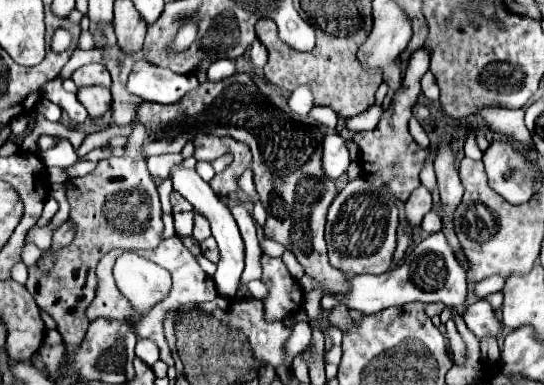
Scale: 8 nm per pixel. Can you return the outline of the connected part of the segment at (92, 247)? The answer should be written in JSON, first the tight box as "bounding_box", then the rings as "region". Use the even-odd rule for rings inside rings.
{"bounding_box":[25,121,163,349],"region":[[[135,121],[133,131],[127,137],[123,157],[103,159],[89,175],[69,179],[65,183],[67,199],[71,203],[69,219],[77,225],[75,241],[71,241],[67,249],[59,251],[51,273],[43,275],[39,273],[37,265],[29,267],[29,279],[25,287],[29,287],[29,293],[35,297],[39,309],[55,319],[63,343],[71,349],[83,341],[89,327],[85,309],[91,305],[97,293],[95,269],[101,257],[111,249],[155,249],[163,239],[159,193],[147,171],[145,155],[141,153],[147,137],[145,125]]]}

